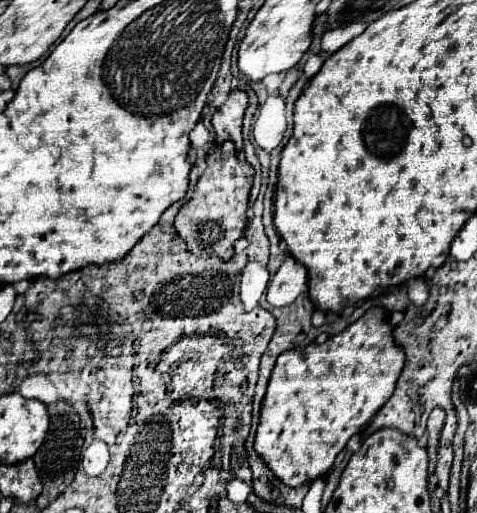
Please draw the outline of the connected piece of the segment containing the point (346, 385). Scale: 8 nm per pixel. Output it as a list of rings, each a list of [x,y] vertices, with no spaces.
[[[371,309],[325,343],[297,347],[279,357],[261,405],[255,451],[281,483],[299,487],[325,477],[347,441],[389,401],[405,365],[391,331],[385,313]]]

